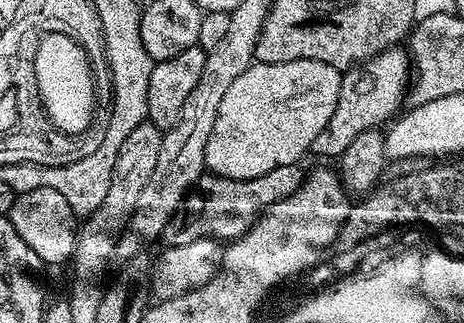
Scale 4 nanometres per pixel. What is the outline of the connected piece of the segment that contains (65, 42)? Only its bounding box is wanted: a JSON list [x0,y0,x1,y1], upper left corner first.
[31,31,97,135]

